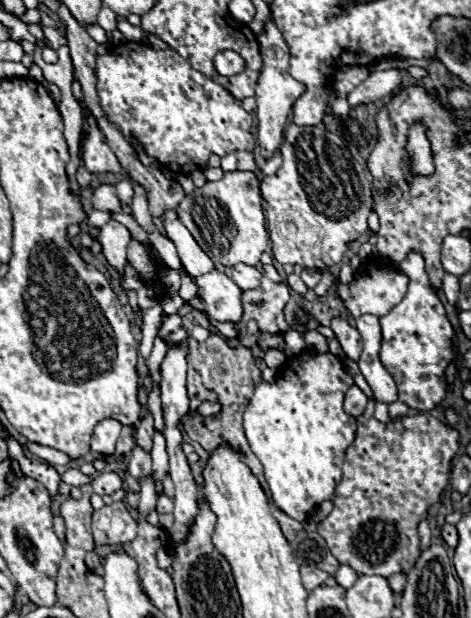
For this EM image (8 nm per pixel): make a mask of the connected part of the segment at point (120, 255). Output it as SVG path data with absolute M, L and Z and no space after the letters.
M110 220L108 224L104 224L100 228L100 244L102 244L102 252L108 260L110 266L114 266L120 276L124 274L124 266L126 266L126 248L130 244L130 232L116 220Z

